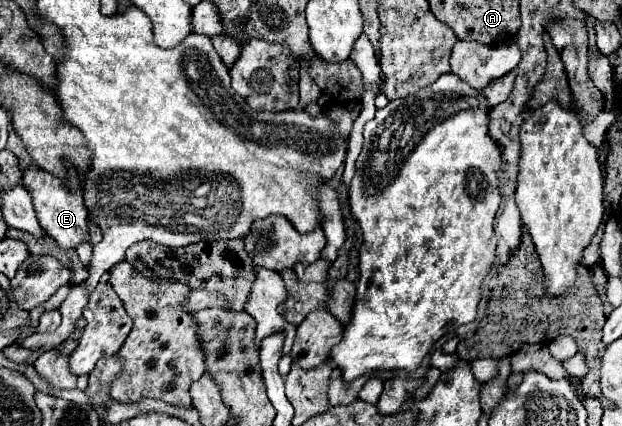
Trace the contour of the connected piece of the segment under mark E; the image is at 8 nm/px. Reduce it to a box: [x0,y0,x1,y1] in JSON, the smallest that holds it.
[24,169,88,249]

